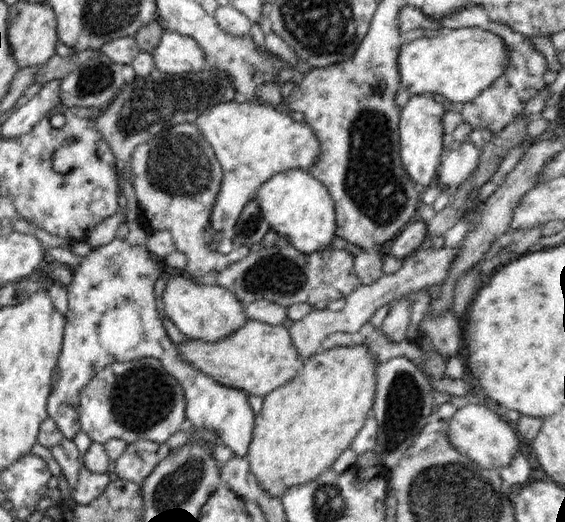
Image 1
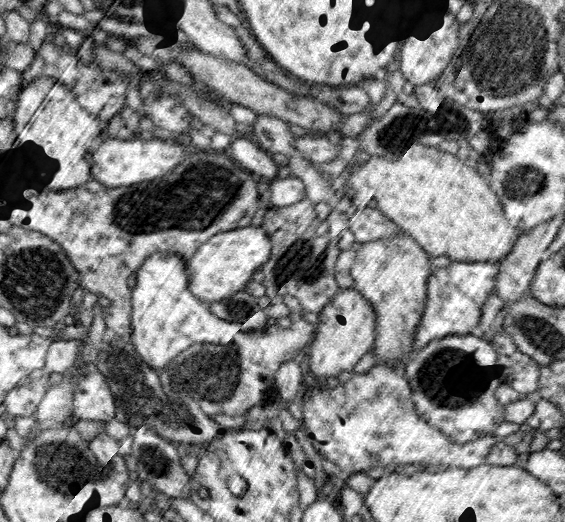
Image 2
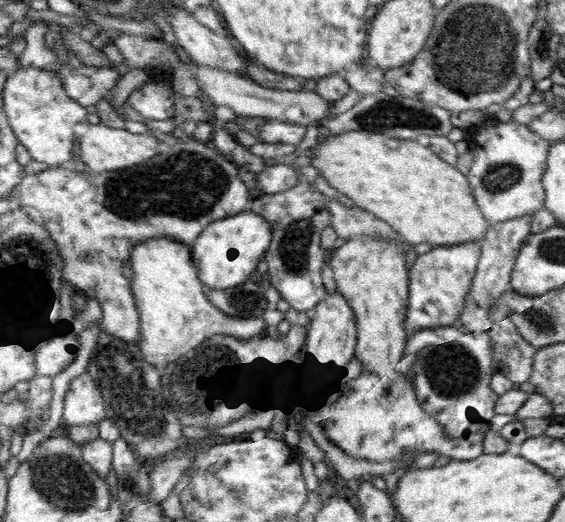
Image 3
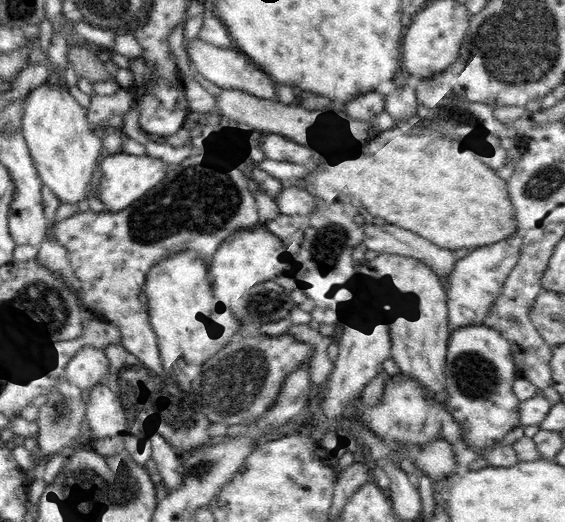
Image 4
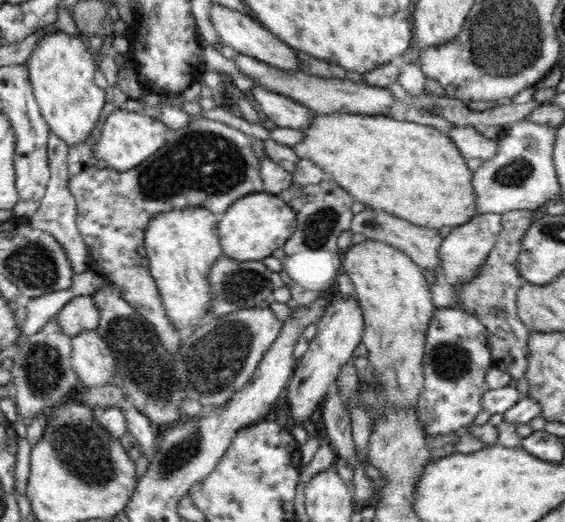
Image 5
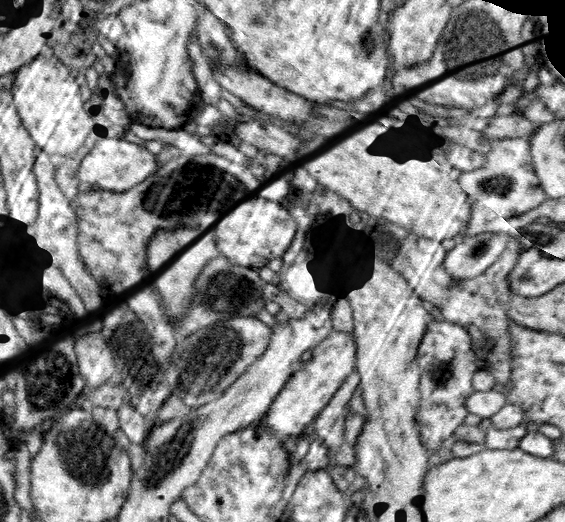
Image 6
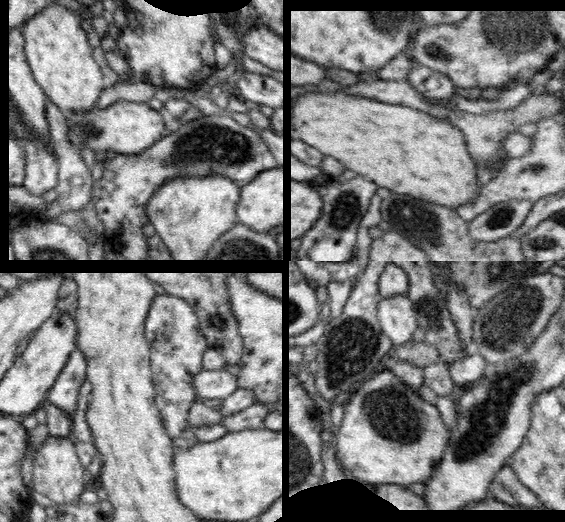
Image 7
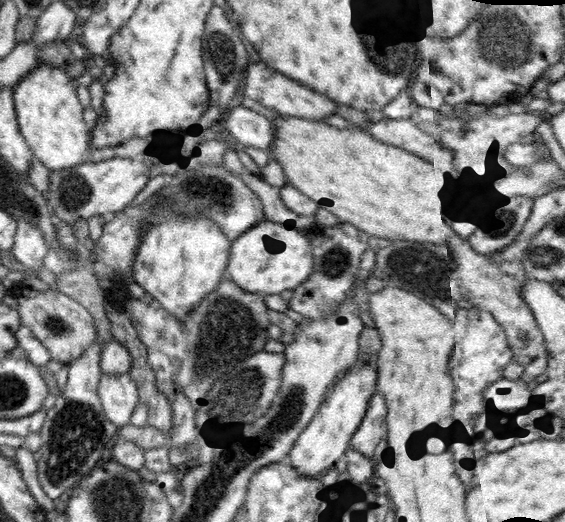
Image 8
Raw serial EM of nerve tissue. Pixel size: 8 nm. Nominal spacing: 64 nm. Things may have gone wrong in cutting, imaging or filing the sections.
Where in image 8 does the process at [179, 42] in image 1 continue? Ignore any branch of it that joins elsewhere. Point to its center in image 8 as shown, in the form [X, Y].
[119, 396]

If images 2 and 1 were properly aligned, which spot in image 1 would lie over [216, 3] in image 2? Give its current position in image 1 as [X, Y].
[560, 222]

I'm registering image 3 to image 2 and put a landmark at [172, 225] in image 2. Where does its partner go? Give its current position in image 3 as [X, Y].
[163, 213]

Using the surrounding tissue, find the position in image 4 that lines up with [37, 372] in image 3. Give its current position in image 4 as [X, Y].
[62, 386]

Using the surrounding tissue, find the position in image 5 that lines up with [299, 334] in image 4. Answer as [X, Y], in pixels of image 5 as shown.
[283, 313]

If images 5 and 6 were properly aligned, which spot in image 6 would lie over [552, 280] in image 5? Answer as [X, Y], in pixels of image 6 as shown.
[545, 293]

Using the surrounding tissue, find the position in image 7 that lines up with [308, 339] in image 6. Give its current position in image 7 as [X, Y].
[31, 318]

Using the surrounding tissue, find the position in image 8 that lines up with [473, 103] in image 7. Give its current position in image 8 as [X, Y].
[464, 118]

